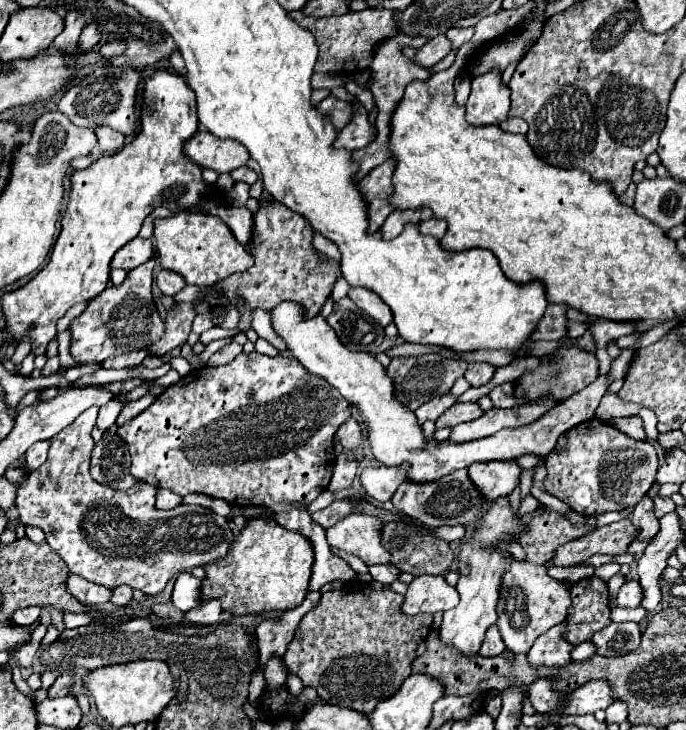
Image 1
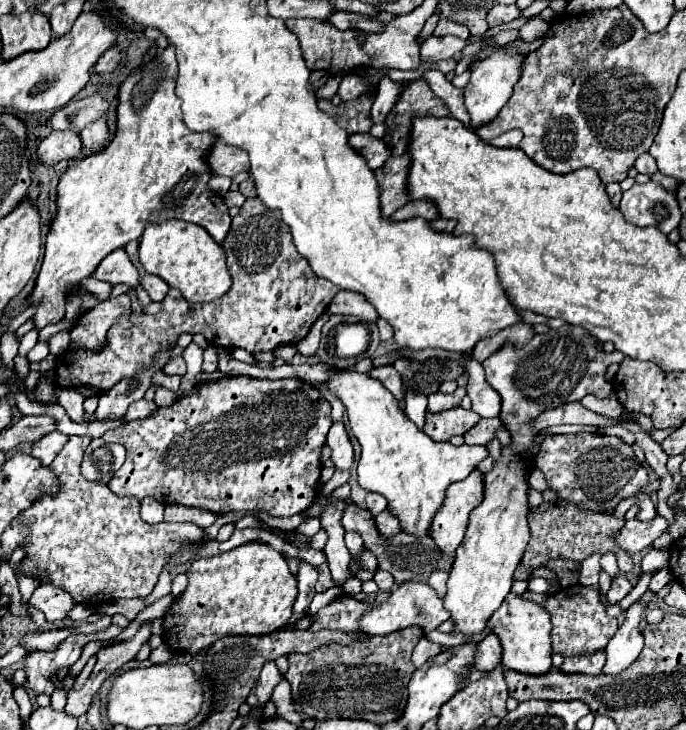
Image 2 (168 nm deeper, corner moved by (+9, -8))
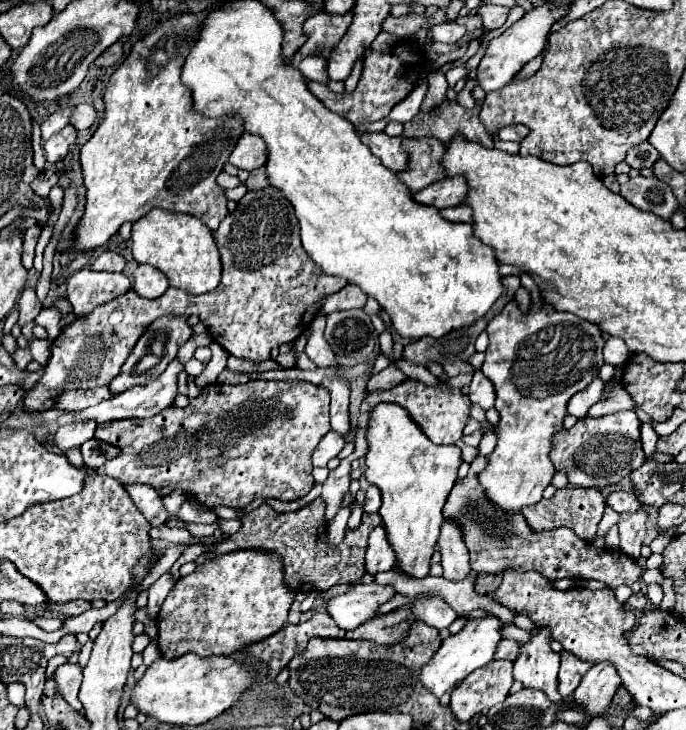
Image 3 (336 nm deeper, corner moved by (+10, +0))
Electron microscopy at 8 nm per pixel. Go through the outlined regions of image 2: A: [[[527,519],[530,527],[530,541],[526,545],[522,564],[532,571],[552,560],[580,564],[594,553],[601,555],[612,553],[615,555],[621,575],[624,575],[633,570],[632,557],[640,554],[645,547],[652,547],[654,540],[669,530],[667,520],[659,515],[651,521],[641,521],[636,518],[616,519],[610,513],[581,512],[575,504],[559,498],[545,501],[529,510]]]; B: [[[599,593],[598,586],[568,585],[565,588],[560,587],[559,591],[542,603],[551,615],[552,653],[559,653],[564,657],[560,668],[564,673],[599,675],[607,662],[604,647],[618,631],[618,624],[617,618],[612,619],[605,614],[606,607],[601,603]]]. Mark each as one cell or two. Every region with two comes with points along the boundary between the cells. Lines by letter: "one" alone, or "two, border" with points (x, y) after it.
A: two, border (625, 520), (621, 527), (609, 538), (632, 556)
B: two, border (603, 648), (601, 647), (589, 653), (572, 654), (564, 658)

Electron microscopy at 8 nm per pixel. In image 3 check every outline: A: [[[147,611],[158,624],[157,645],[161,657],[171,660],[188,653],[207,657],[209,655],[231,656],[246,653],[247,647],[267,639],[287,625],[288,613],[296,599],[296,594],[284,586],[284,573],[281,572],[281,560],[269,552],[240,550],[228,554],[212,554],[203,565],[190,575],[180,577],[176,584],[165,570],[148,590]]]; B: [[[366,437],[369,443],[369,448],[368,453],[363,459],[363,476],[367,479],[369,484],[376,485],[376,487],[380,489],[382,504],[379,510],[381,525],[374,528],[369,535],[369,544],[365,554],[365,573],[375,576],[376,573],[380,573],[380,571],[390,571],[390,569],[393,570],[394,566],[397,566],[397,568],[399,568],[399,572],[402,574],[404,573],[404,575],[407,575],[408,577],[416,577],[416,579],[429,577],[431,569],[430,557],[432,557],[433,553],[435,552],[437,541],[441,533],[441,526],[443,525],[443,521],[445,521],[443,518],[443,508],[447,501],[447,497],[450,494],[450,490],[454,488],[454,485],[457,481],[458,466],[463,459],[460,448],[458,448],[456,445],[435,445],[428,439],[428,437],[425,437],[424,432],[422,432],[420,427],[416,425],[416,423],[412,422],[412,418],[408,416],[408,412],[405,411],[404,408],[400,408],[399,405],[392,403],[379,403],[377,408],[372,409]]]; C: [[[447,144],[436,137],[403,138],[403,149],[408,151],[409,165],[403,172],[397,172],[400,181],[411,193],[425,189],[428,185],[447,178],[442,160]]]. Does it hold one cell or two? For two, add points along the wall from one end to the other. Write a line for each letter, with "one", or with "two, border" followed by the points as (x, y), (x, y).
A: two, border (175, 584), (163, 600), (157, 612), (156, 620)
B: two, border (381, 524), (387, 543), (394, 554), (395, 565)
C: one

